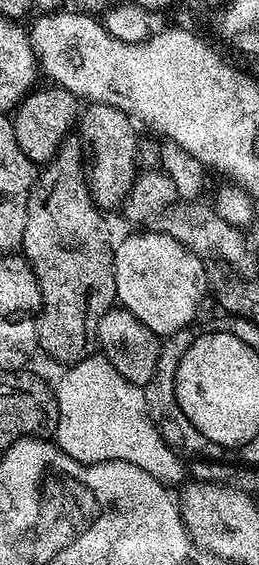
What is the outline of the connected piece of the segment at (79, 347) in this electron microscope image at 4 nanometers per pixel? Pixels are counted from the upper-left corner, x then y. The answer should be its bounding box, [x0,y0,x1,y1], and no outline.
[20,134,116,366]

